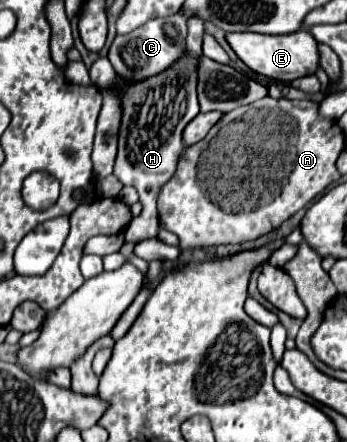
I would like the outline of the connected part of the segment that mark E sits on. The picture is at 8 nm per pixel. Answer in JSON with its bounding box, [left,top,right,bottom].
[225,31,319,81]

